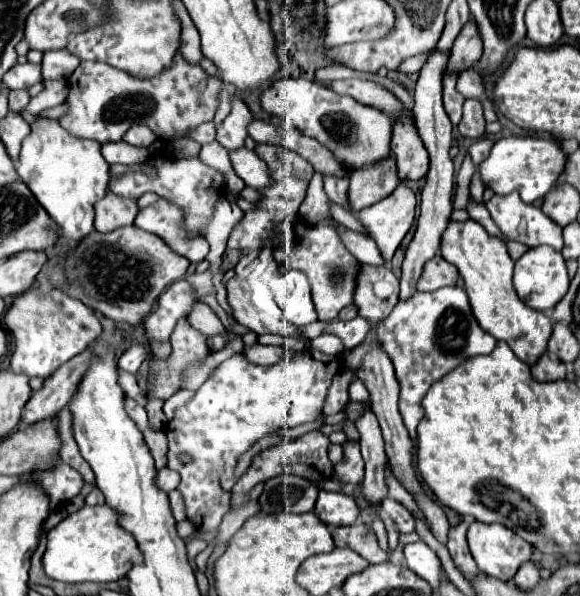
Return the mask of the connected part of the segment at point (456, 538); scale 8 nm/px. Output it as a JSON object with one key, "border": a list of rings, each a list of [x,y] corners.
{"border":[[[462,520],[458,526],[452,526],[448,532],[448,550],[450,556],[454,560],[454,564],[458,564],[458,568],[462,568],[462,574],[476,574],[476,562],[468,550],[466,544],[466,530],[468,530],[468,520]]]}

